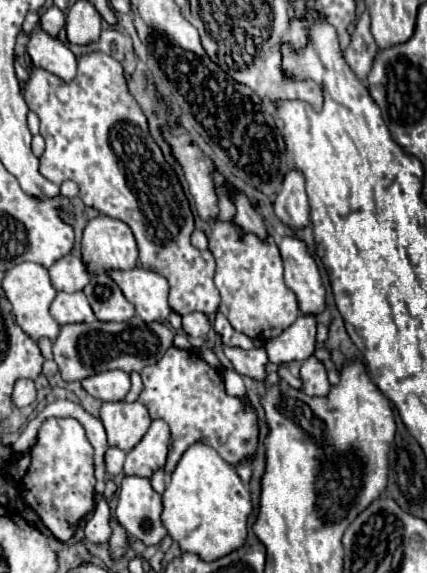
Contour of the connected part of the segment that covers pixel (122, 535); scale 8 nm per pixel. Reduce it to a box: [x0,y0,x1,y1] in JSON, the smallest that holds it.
[111,521,127,557]

